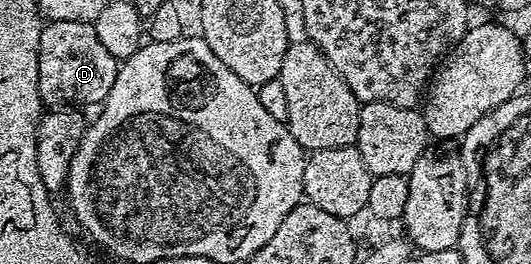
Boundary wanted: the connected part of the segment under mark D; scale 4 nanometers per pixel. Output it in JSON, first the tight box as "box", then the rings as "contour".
{"box":[39,20,119,108],"contour":[[[59,20],[45,22],[39,36],[39,96],[42,103],[49,108],[61,108],[66,104],[81,104],[77,102],[104,103],[109,95],[109,89],[115,84],[115,76],[119,69],[118,59],[103,48],[93,23],[79,20]]]}

